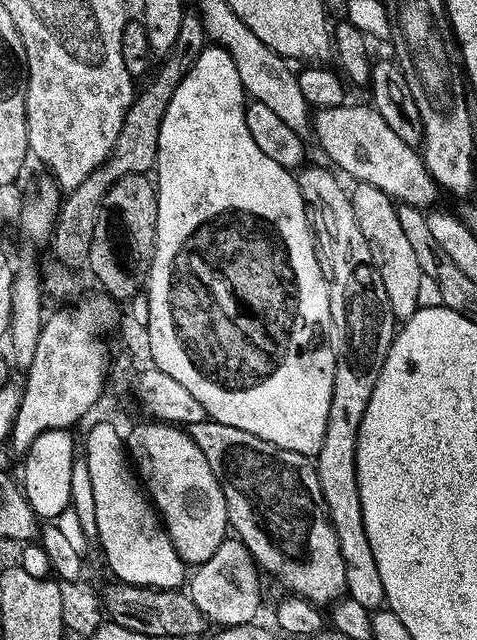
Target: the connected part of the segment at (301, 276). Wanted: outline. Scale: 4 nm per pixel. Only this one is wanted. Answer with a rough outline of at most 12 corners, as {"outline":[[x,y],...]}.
{"outline":[[233,57],[157,164],[149,359],[317,457],[337,353],[299,180]]}

